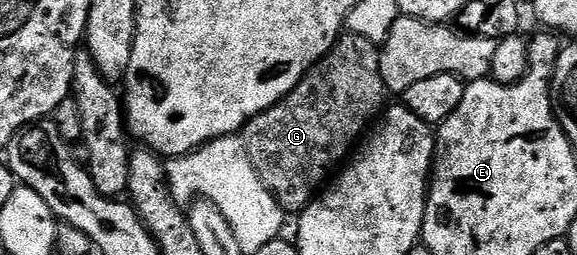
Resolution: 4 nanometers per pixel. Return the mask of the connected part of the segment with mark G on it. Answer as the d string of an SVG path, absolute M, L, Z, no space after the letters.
M346 32L283 100L246 123L245 150L282 209L306 209L386 108L387 90L379 71L380 58L381 50L371 39Z

